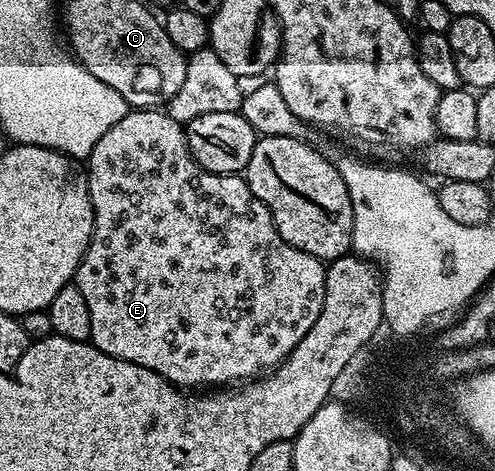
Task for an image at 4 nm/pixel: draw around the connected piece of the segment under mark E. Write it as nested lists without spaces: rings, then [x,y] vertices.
[[[141,108],[127,112],[122,122],[110,126],[110,130],[98,138],[98,146],[94,146],[86,158],[86,175],[94,214],[92,241],[76,267],[74,283],[78,290],[82,290],[82,298],[86,298],[86,306],[90,309],[90,342],[98,350],[114,358],[146,366],[181,390],[212,390],[217,386],[251,382],[265,370],[277,368],[292,353],[294,346],[306,338],[310,326],[316,324],[324,305],[325,261],[290,246],[282,239],[270,210],[252,193],[243,175],[207,172],[190,154],[185,125],[168,116],[167,111]]]

